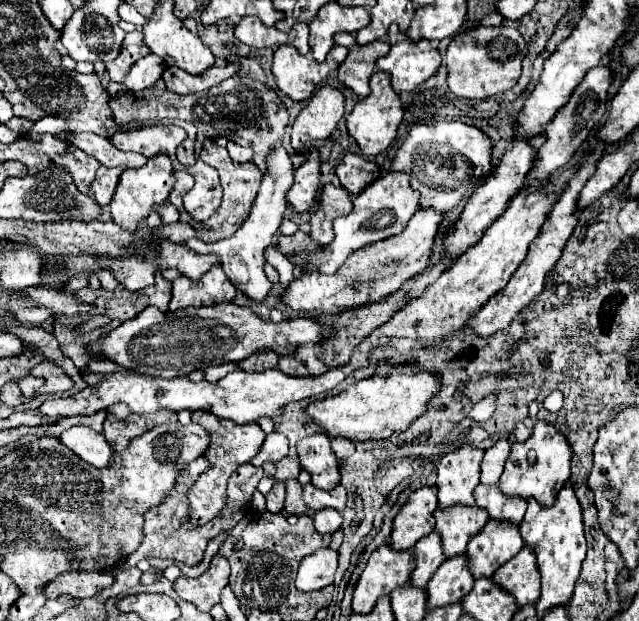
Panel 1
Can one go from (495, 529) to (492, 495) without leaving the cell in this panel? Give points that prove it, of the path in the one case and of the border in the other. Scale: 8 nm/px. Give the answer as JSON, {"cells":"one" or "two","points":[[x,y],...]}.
{"cells":"two","points":[[489,518],[495,518],[498,520],[511,520],[514,524],[519,525]]}

